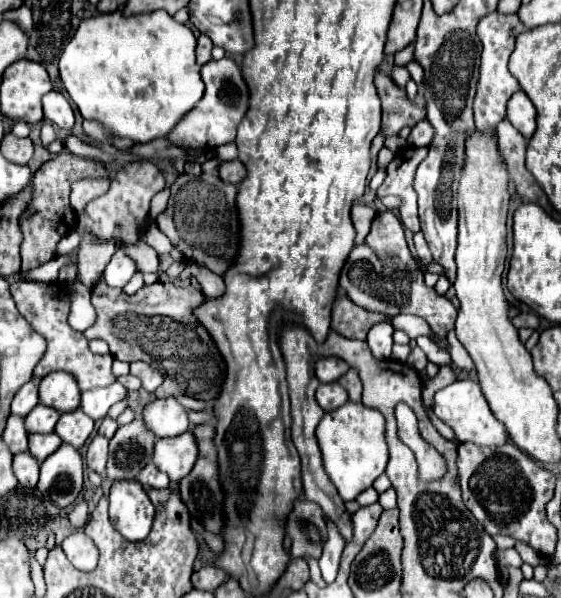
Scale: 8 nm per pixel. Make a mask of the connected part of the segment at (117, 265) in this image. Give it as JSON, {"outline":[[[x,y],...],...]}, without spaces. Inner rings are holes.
{"outline":[[[116,250],[116,254],[104,270],[104,282],[112,288],[124,288],[136,274],[136,270],[136,264],[132,264],[132,260],[122,250]]]}

